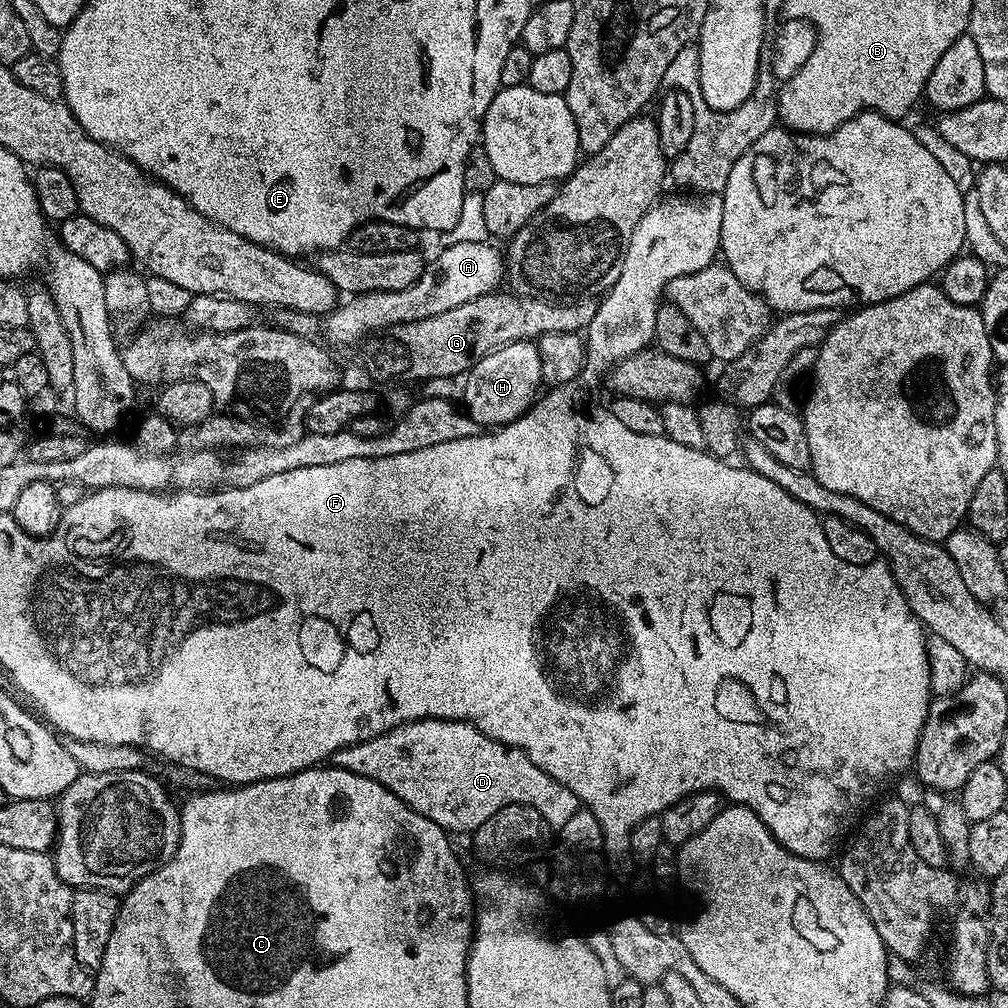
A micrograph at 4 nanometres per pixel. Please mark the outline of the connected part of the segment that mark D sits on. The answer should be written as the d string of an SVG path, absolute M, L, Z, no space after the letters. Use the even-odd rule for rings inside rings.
M435 718L409 722L385 732L383 736L373 736L370 740L340 749L335 753L334 760L341 768L349 768L360 776L377 780L399 800L409 804L415 812L422 813L445 830L475 830L492 819L501 808L510 804L527 804L529 808L538 809L540 815L552 826L563 826L578 810L576 795L552 779L525 752L491 740L468 722Z

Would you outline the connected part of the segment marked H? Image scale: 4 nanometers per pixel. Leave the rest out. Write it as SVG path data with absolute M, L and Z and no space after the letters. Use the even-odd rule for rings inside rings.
M519 340L486 354L486 358L482 358L466 373L464 382L463 407L467 416L480 424L481 429L499 430L505 424L513 424L515 420L519 420L536 403L542 388L542 358L538 358L538 350L533 341Z

